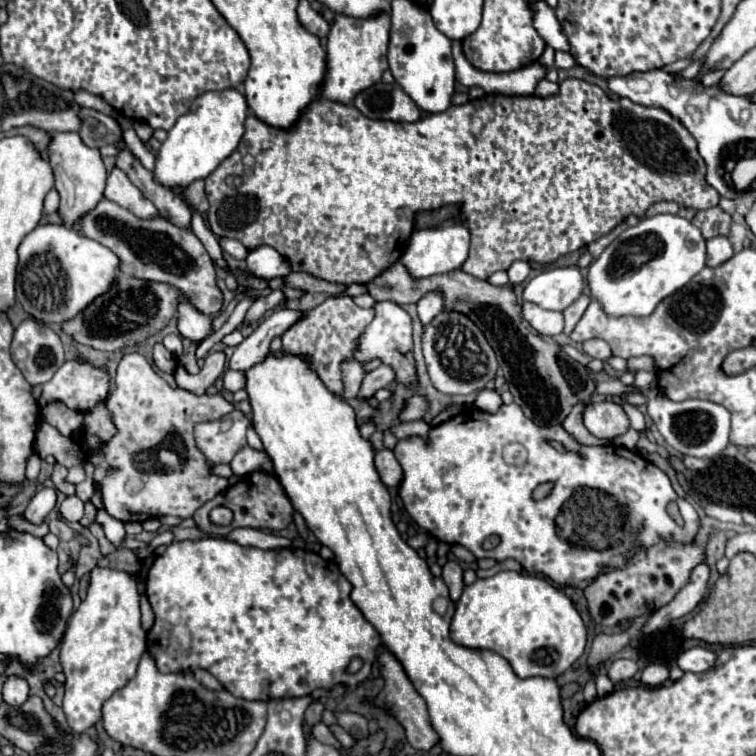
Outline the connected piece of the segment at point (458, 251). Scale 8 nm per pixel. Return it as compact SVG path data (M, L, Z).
M450 218L450 220L444 220L436 228L414 230L410 240L408 240L406 252L400 256L400 262L410 270L410 274L414 278L432 276L432 274L446 274L446 272L456 270L464 264L464 260L468 258L468 246L470 246L468 228L464 226L462 220Z

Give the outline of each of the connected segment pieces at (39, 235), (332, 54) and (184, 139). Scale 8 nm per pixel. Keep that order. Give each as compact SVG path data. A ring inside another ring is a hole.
M40 224L34 228L20 244L18 248L20 262L18 262L18 278L16 278L16 298L22 304L22 308L40 322L64 322L74 318L78 312L82 312L96 296L104 294L116 274L118 256L110 252L106 246L98 244L96 240L90 240L82 234L76 234L76 230L64 226L64 224Z
M380 14L368 20L336 16L328 32L326 76L320 84L320 96L340 104L350 104L358 92L370 88L370 84L376 84L382 78L382 72L388 68L386 60L388 36L390 36L388 14Z
M232 88L222 92L204 92L198 96L190 112L178 118L178 122L168 132L168 138L162 142L152 172L154 180L164 188L174 190L176 186L186 188L194 180L202 180L214 172L216 166L236 150L244 134L246 108L246 98Z

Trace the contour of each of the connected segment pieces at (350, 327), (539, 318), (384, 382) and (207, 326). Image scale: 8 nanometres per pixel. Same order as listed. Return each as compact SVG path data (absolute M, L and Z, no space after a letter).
M350 296L328 298L320 306L308 310L300 322L296 322L292 328L284 332L282 352L292 356L306 356L314 372L324 382L324 386L338 396L342 392L340 364L352 356L352 352L356 350L356 338L364 332L364 328L372 322L372 318L374 318L374 310L356 306Z
M522 302L522 316L534 330L544 336L558 336L564 330L562 312L552 312L530 302Z
M378 366L376 370L372 370L372 372L368 372L366 376L364 376L364 382L362 382L362 388L360 388L360 392L358 392L358 400L360 402L364 402L364 400L368 400L368 398L372 398L374 394L376 394L376 390L380 390L380 388L384 388L384 386L388 386L388 384L392 384L394 382L394 370L390 368L390 366Z
M182 300L176 308L178 318L178 332L182 338L190 342L202 342L206 336L212 334L212 318L198 312L188 300Z

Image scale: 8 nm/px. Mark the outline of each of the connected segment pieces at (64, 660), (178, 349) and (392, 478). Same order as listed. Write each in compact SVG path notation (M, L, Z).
M94 568L88 596L70 618L60 646L60 664L66 674L62 710L74 732L80 734L102 718L102 704L134 678L144 650L146 632L140 626L140 596L136 582L128 572Z
M168 334L168 336L164 336L164 340L162 340L162 344L170 350L170 352L174 352L174 354L182 354L182 340L180 340L180 336L178 334Z
M388 448L374 450L374 462L376 462L376 470L378 470L378 474L386 486L398 486L400 484L402 468L400 468L392 450L388 450Z

